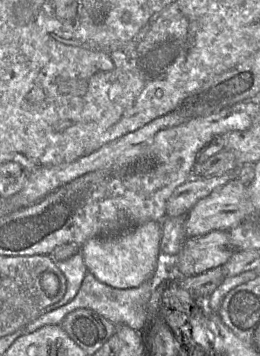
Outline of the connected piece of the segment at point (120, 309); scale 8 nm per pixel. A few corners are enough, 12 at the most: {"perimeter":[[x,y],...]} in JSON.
{"perimeter":[[87,272],[76,296],[30,322],[25,334],[60,325],[81,308],[138,331],[155,285],[118,289]]}

